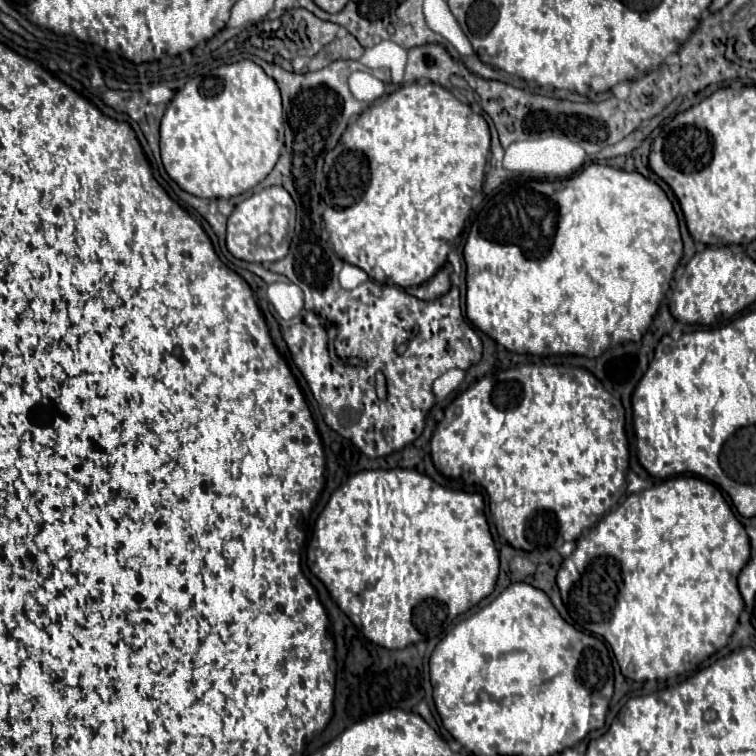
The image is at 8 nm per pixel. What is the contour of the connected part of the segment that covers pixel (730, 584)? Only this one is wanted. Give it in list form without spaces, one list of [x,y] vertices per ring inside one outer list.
[[[680,475],[680,477],[666,479],[660,485],[654,485],[650,489],[646,489],[646,491],[628,495],[622,505],[618,505],[608,515],[604,515],[600,519],[600,523],[596,523],[596,527],[590,529],[590,533],[586,537],[578,539],[576,551],[568,559],[562,561],[562,567],[560,567],[558,577],[556,577],[556,583],[560,587],[562,601],[568,607],[570,617],[576,621],[576,625],[580,629],[588,629],[594,635],[602,635],[612,645],[612,651],[614,651],[614,655],[618,659],[618,665],[620,665],[624,677],[634,679],[634,681],[668,679],[668,677],[682,675],[682,673],[694,669],[694,665],[698,665],[700,661],[704,661],[706,657],[710,657],[714,651],[722,649],[728,643],[728,639],[734,633],[734,627],[738,623],[738,617],[740,617],[740,613],[744,609],[736,577],[738,577],[740,569],[748,563],[748,559],[750,559],[750,539],[748,539],[742,523],[734,517],[730,505],[722,497],[720,489],[716,485],[704,481],[704,479]]]

